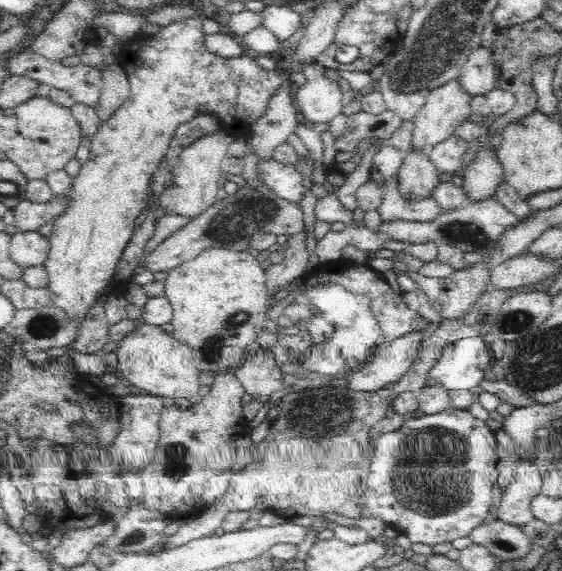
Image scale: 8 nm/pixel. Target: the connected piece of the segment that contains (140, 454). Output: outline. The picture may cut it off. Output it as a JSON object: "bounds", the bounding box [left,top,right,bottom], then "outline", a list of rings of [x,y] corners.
{"bounds":[69,395,164,504],"outline":[[[130,395],[127,397],[118,398],[120,404],[120,432],[112,440],[112,443],[106,444],[105,447],[100,444],[96,426],[85,420],[81,420],[79,424],[73,422],[69,424],[69,430],[72,435],[84,444],[88,449],[87,456],[95,455],[95,458],[106,460],[109,463],[118,463],[120,468],[119,478],[123,478],[125,482],[125,490],[131,498],[131,503],[141,504],[145,494],[145,478],[141,478],[141,474],[153,464],[155,460],[155,452],[159,446],[159,418],[164,410],[163,397],[159,396],[136,396]]]}

